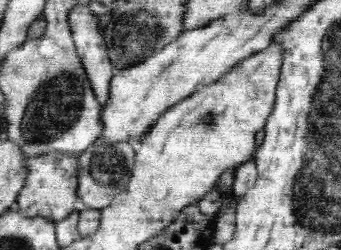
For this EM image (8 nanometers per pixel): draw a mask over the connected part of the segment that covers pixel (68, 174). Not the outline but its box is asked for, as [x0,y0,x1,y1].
[17,151,83,223]

